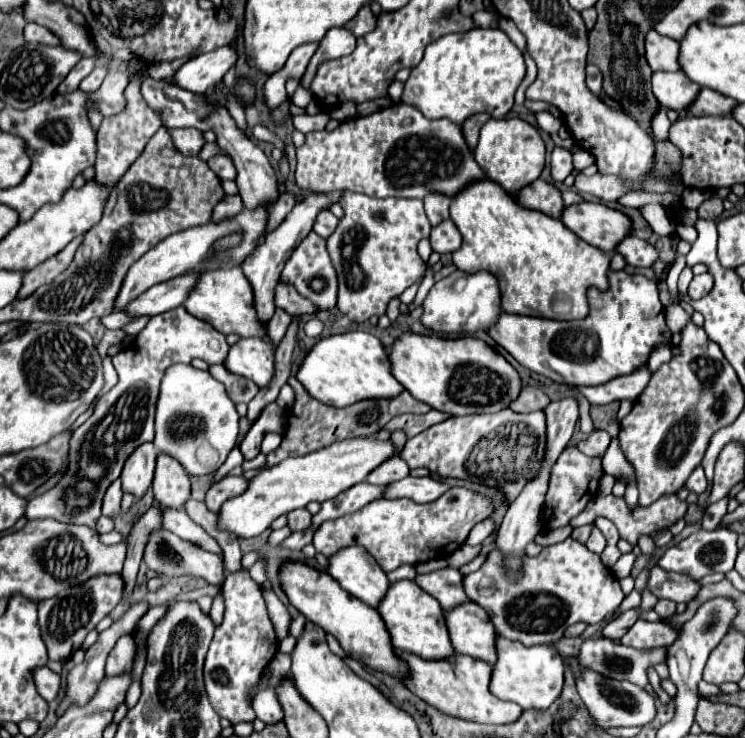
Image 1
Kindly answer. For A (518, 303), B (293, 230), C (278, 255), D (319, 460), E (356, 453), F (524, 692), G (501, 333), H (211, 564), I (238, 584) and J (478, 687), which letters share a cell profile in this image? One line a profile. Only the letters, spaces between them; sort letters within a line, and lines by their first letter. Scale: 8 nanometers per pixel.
A
B C
D E
F
G
H
I
J

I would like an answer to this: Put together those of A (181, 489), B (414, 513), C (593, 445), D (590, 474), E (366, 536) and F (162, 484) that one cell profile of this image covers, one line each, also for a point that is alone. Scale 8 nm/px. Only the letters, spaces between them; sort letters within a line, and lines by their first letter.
A F
B E
C
D

